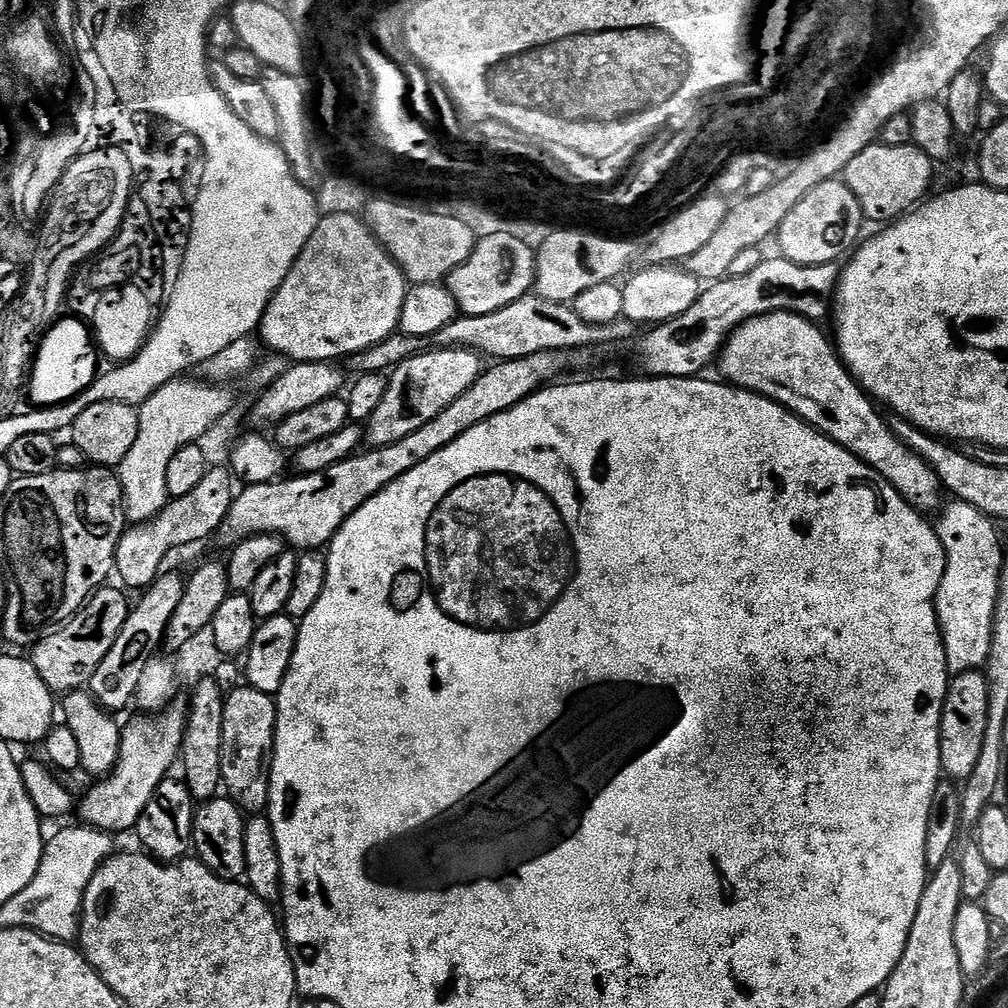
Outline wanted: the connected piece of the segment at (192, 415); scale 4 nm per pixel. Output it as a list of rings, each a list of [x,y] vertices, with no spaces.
[[[192,378],[171,380],[170,383],[161,386],[157,392],[150,394],[150,398],[146,398],[144,404],[139,405],[138,438],[134,441],[134,446],[130,446],[130,454],[126,454],[126,458],[122,458],[122,462],[118,465],[120,485],[124,491],[124,510],[129,525],[145,524],[147,520],[153,520],[168,505],[170,497],[166,484],[166,472],[174,456],[183,447],[203,441],[203,436],[236,404],[231,387],[205,382],[200,378],[188,379]]]

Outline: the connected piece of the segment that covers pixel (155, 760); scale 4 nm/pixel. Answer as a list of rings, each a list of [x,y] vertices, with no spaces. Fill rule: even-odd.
[[[173,703],[157,720],[151,720],[151,715],[144,714],[141,720],[132,720],[127,725],[123,725],[121,734],[121,750],[118,754],[117,764],[114,765],[112,771],[103,778],[95,781],[96,785],[89,790],[84,796],[84,801],[79,801],[78,812],[80,808],[79,818],[87,827],[97,828],[109,834],[117,834],[116,832],[131,833],[136,827],[138,818],[142,814],[142,810],[146,810],[146,802],[150,802],[150,798],[154,798],[154,790],[158,790],[158,786],[169,775],[168,772],[172,768],[172,763],[177,763],[178,757],[182,752],[184,742],[184,726],[186,723],[186,708],[182,703]]]

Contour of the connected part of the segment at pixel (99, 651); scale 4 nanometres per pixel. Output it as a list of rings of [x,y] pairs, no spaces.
[[[112,587],[97,588],[67,624],[59,625],[32,645],[31,662],[53,694],[74,693],[91,685],[94,670],[110,654],[110,646],[114,646],[114,638],[118,638],[130,611],[130,600]]]

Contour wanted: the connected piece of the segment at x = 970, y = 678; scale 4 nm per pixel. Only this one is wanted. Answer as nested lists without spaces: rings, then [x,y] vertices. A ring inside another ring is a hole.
[[[983,671],[957,672],[949,679],[940,723],[940,770],[953,782],[968,780],[982,754],[982,742],[986,742],[986,714],[990,710],[988,696]]]

